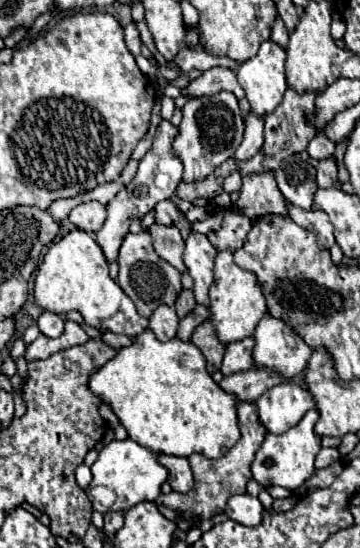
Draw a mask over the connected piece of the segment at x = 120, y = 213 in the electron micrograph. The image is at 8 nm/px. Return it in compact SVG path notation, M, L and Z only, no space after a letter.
M163 121L159 125L157 133L155 133L155 139L153 139L151 149L139 161L139 169L137 169L137 175L133 177L133 181L123 191L119 191L113 197L113 201L107 203L107 219L105 219L105 225L101 227L101 231L97 233L97 243L103 249L103 255L105 255L107 263L113 263L117 259L119 247L123 243L123 237L129 233L131 221L137 219L137 217L143 217L159 201L169 199L175 193L177 185L181 183L183 163L173 155L173 147L171 147L175 135L177 135L177 127L173 127L169 121Z

